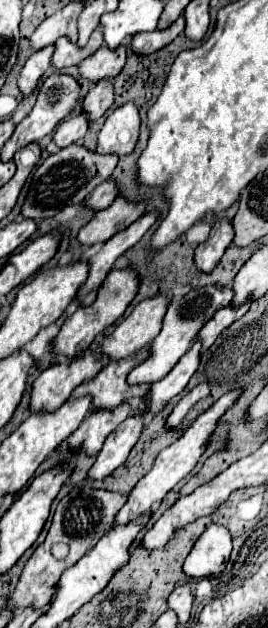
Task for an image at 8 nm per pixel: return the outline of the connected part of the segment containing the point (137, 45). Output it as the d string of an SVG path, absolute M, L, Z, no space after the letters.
M178 17L172 27L166 27L162 31L146 31L146 33L136 33L132 39L132 49L140 55L150 55L158 49L162 49L164 45L168 45L170 41L174 41L176 35L180 35L184 31L184 17Z

